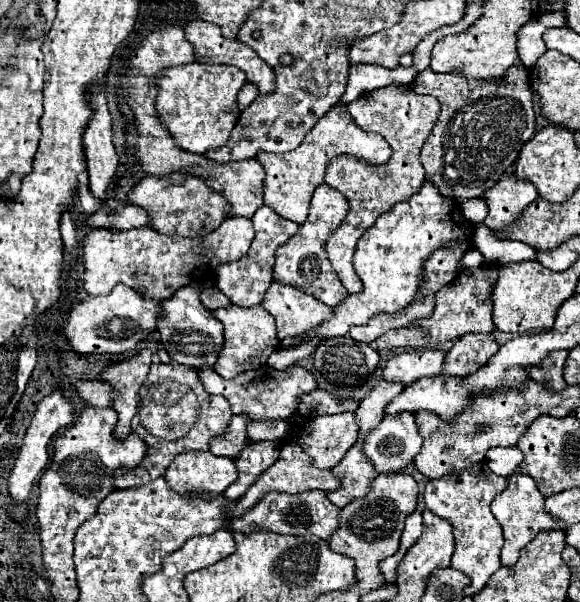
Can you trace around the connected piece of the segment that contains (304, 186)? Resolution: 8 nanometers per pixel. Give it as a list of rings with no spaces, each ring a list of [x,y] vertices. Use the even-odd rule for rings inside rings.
[[[337,104],[331,108],[323,118],[317,120],[317,124],[311,128],[311,132],[305,136],[305,140],[291,152],[283,154],[269,154],[259,152],[257,160],[263,164],[267,178],[265,178],[265,206],[275,210],[279,216],[293,220],[297,224],[303,224],[309,216],[309,202],[319,184],[325,180],[325,170],[333,158],[351,154],[357,160],[365,160],[367,164],[381,166],[391,160],[391,146],[385,142],[383,136],[371,134],[361,130],[355,120],[349,116],[349,110],[345,104]]]

